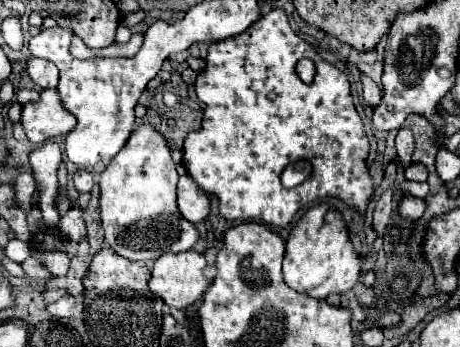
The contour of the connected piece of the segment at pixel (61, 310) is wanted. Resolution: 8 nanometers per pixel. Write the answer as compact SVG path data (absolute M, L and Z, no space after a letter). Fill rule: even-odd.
M65 295L61 301L55 301L47 307L47 311L55 317L69 317L71 309L75 307L75 297L73 295Z

